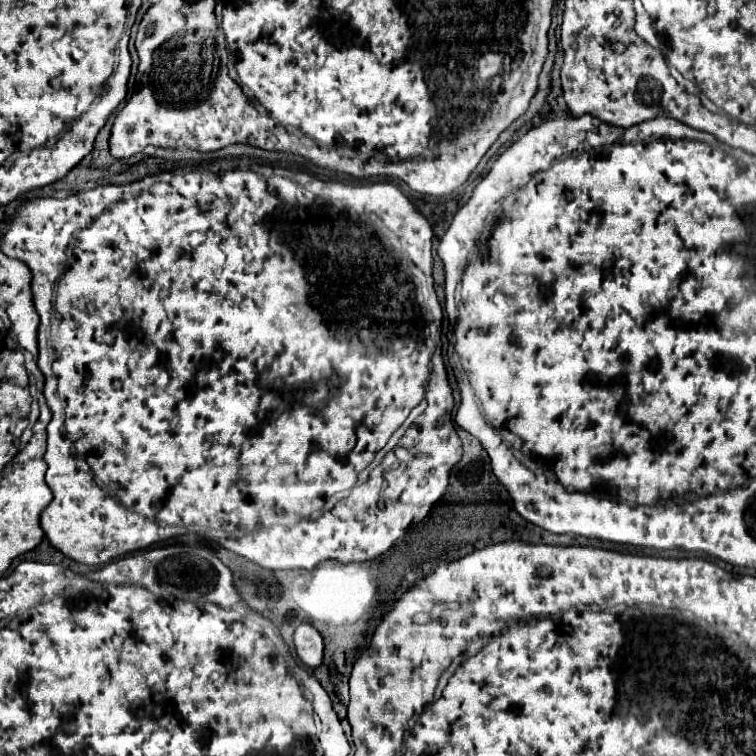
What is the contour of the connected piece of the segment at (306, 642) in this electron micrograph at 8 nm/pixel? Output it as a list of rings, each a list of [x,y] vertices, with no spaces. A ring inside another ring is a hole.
[[[301,624],[295,630],[295,652],[299,660],[309,668],[323,664],[323,638],[311,624]]]

